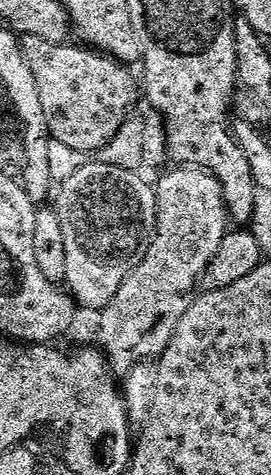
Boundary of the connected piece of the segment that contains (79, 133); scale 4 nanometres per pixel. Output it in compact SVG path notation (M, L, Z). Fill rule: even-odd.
M25 35L22 43L37 79L51 139L77 150L103 149L129 115L132 95L138 92L130 77L120 76L121 61L88 46L79 48L73 42L55 44L40 36Z

